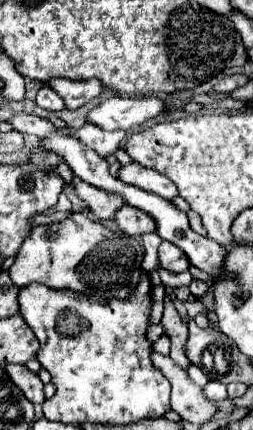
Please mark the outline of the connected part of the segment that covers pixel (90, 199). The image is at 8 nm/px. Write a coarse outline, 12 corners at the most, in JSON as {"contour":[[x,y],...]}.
{"contour":[[73,180],[77,196],[99,220],[125,206],[121,194]]}

